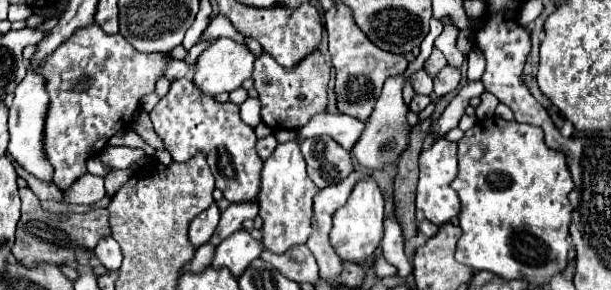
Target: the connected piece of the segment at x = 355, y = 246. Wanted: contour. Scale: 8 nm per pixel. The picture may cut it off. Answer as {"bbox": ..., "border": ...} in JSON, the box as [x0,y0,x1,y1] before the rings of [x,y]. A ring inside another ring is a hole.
{"bbox":[330,180,384,264],"border":[[[374,180],[358,182],[356,188],[352,190],[348,202],[334,212],[332,220],[334,222],[332,222],[332,232],[330,232],[330,244],[338,256],[344,262],[356,262],[356,264],[370,258],[374,254],[374,250],[378,248],[382,234],[384,234],[384,228],[382,228],[384,198],[378,190],[378,184]]]}

